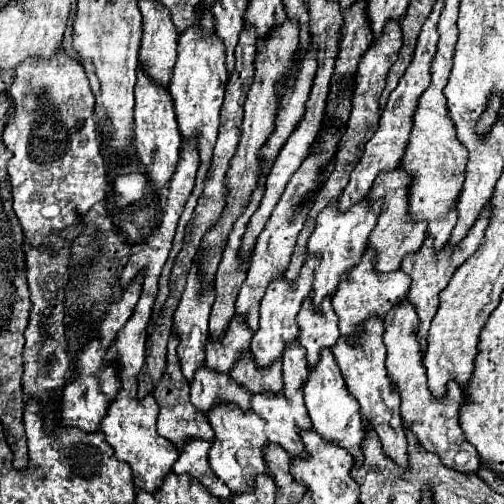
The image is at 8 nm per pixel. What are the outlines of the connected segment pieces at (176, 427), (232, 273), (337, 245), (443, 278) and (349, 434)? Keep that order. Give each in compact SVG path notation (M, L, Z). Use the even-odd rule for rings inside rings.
M171 333L169 351L167 351L167 369L165 369L163 381L159 381L159 385L153 389L153 395L155 395L155 401L161 409L159 419L157 419L159 435L169 439L171 443L175 443L181 449L187 439L195 437L195 439L213 441L215 433L211 429L207 417L203 417L203 413L199 413L199 409L195 409L195 405L191 405L191 401L189 401L189 381L181 373L181 365L179 365L179 359L177 359L177 343L179 343L177 333Z
M259 177L259 189L255 189L255 197L251 197L251 205L247 205L243 217L239 217L239 221L235 221L233 225L233 231L231 231L231 237L227 237L227 245L223 249L223 255L221 255L221 261L219 261L219 269L215 273L215 303L211 307L211 317L209 317L209 335L213 339L219 339L223 337L231 317L235 317L235 299L239 295L239 289L245 281L245 275L247 275L247 265L249 265L249 257L243 259L239 257L239 249L241 249L241 237L243 233L247 231L247 221L251 219L251 215L255 213L255 209L259 207L259 201L263 199L263 177Z
M333 201L333 205L329 205L327 209L323 209L323 213L319 213L317 227L307 243L309 255L321 255L319 265L315 267L315 283L313 283L315 307L321 305L325 295L333 295L345 271L359 263L367 247L367 237L373 227L375 227L375 213L367 209L367 201L359 201L359 205L355 205L355 209L347 209L347 213L335 213L335 201Z
M485 205L483 211L479 213L477 221L473 223L473 227L469 229L469 233L465 235L465 239L459 241L457 245L449 245L449 243L447 243L441 251L435 251L433 245L431 245L431 237L425 237L425 241L423 241L423 245L421 245L419 251L409 253L407 257L403 257L401 269L403 269L407 275L411 275L411 287L409 287L407 299L415 305L417 315L419 315L419 319L421 319L421 323L419 323L419 335L417 335L417 337L419 337L419 343L421 343L423 347L427 345L425 337L427 337L429 325L431 325L431 321L433 321L433 317L435 317L435 313L437 313L437 307L439 307L439 293L447 287L447 283L449 283L449 279L451 279L451 273L455 273L455 269L457 269L471 253L475 253L475 249L481 245L483 233L485 233L485 229L487 229L487 217L491 217L491 215L487 213L487 205Z
M323 349L323 353L319 355L319 365L315 365L315 369L309 369L309 377L305 383L305 405L313 421L313 427L321 437L325 437L331 443L343 445L355 461L363 461L363 421L359 413L359 403L347 393L347 385L343 381L343 375L335 363L331 349Z

